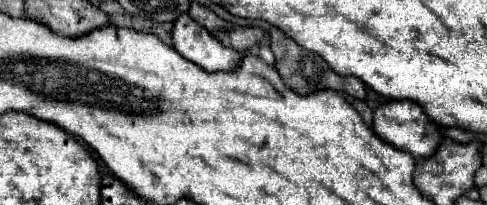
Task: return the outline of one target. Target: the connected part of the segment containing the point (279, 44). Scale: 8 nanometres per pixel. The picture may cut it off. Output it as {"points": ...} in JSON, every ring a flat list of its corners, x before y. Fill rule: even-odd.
{"points":[[262,23,262,27,270,33,270,49,276,57,276,69,282,77,282,81,298,95,308,95,308,93,314,93,314,91,322,91,322,89,332,89,332,91,338,91,338,93,346,93,350,97,356,97,356,99,364,99,366,97,366,89,364,89,364,83,356,77,342,77,338,73,334,73,328,63,318,57,316,53,312,51,306,51,302,49,300,45,296,45,288,35,284,35,280,29,276,29,274,25,270,23]]}

